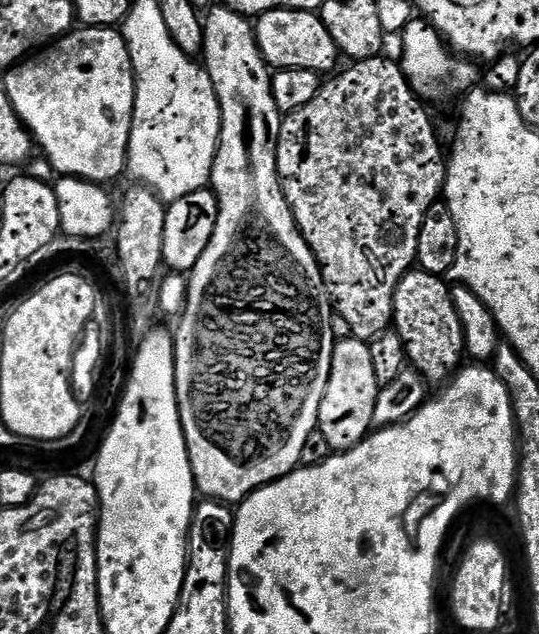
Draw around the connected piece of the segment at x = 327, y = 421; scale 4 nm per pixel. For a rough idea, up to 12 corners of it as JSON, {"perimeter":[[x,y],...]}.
{"perimeter":[[368,344],[333,346],[317,427],[333,451],[374,428]]}

